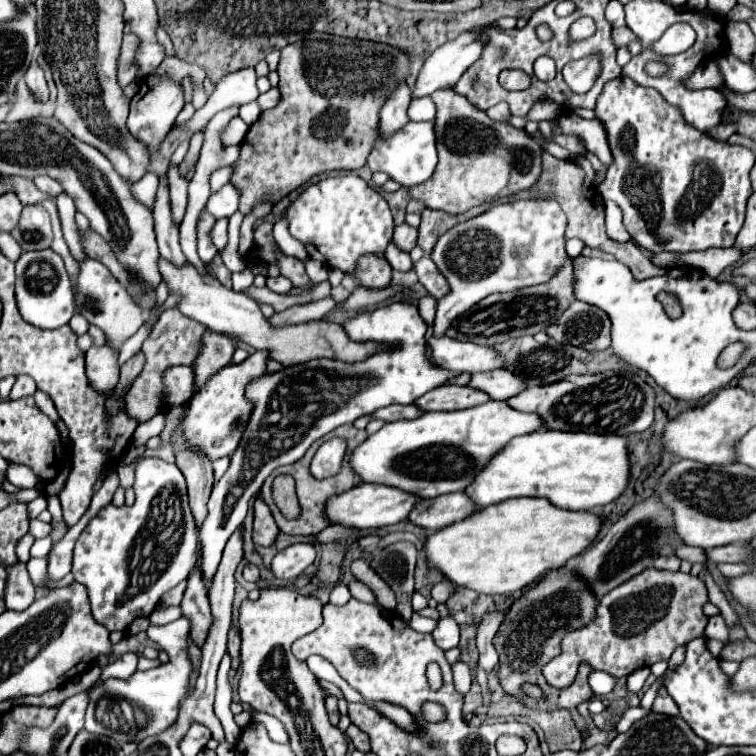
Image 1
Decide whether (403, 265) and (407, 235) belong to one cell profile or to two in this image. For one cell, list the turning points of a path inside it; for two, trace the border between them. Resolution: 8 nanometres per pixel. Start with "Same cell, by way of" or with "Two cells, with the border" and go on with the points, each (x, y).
Two cells, with the border (392, 240), (399, 246), (399, 249), (402, 249), (403, 251), (409, 253)

